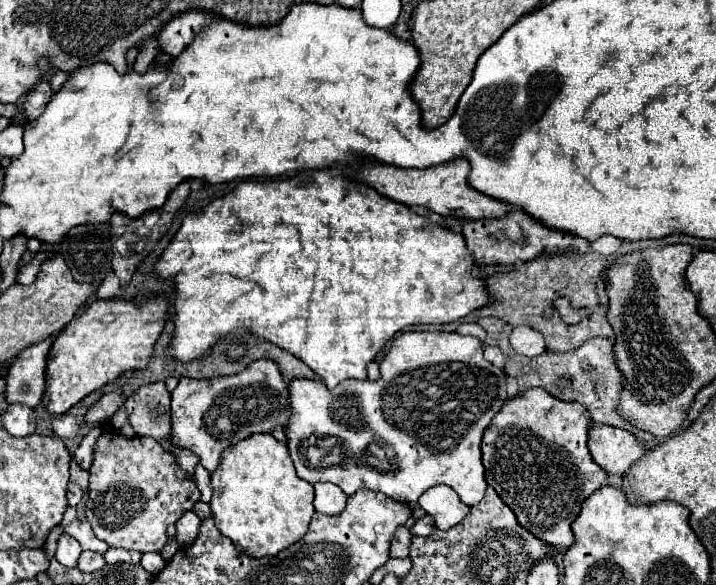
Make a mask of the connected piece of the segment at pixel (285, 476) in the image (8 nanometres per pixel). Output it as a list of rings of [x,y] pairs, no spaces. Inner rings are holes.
[[[254,434],[226,448],[222,452],[218,468],[212,472],[212,518],[224,536],[228,536],[244,552],[248,550],[246,554],[254,558],[262,558],[268,554],[276,556],[280,550],[292,546],[306,534],[310,518],[314,514],[312,498],[312,484],[298,478],[286,444],[278,442],[272,434]]]

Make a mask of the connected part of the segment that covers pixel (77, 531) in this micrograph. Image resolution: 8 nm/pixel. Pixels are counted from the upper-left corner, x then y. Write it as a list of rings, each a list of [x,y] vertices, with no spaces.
[[[74,518],[66,528],[64,528],[66,534],[70,534],[72,538],[76,538],[82,546],[82,550],[94,550],[94,552],[106,552],[108,550],[108,544],[98,540],[88,524],[88,520],[80,520],[80,518]]]

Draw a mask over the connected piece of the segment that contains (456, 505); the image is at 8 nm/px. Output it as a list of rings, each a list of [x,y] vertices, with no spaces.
[[[434,486],[426,490],[420,496],[418,504],[434,518],[440,530],[454,528],[454,524],[458,524],[458,520],[466,518],[466,514],[470,512],[470,508],[462,504],[458,494],[448,486]]]

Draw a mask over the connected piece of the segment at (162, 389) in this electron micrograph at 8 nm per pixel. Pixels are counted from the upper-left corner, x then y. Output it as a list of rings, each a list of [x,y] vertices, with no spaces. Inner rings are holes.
[[[164,382],[148,384],[128,396],[124,408],[138,436],[152,436],[162,442],[170,436],[170,392]]]

